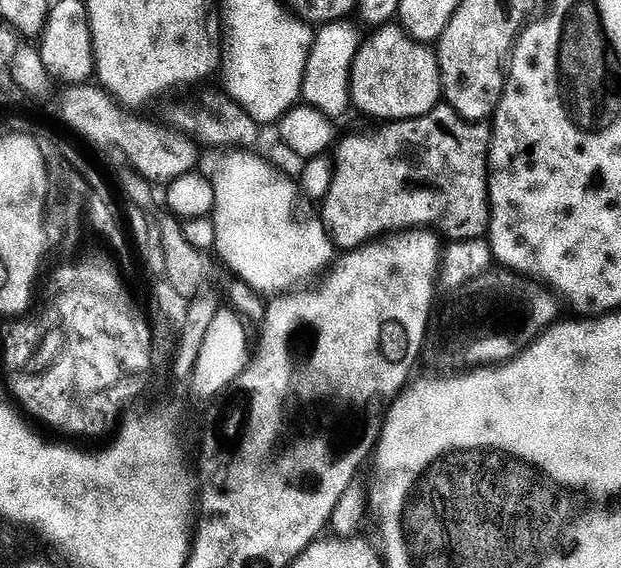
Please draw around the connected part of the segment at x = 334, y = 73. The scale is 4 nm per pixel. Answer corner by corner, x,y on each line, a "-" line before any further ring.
350,20
322,24
314,34
308,65
305,67
302,98
308,105
321,110
326,116
338,119
350,108
354,59
363,42
363,35

